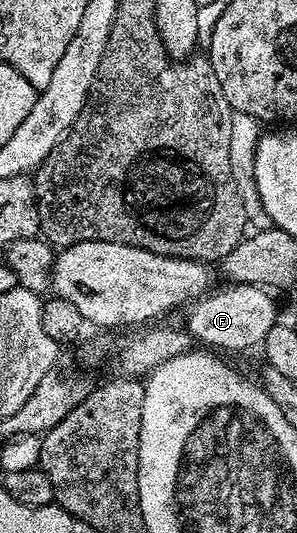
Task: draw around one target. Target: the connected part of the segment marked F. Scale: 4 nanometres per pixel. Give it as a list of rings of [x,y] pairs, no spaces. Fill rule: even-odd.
[[[250,282],[225,285],[225,290],[217,294],[208,292],[195,303],[196,306],[188,314],[186,330],[193,339],[206,342],[207,347],[217,351],[248,350],[251,346],[259,347],[263,343],[266,332],[274,328],[278,321],[276,302],[263,286],[254,286]]]

